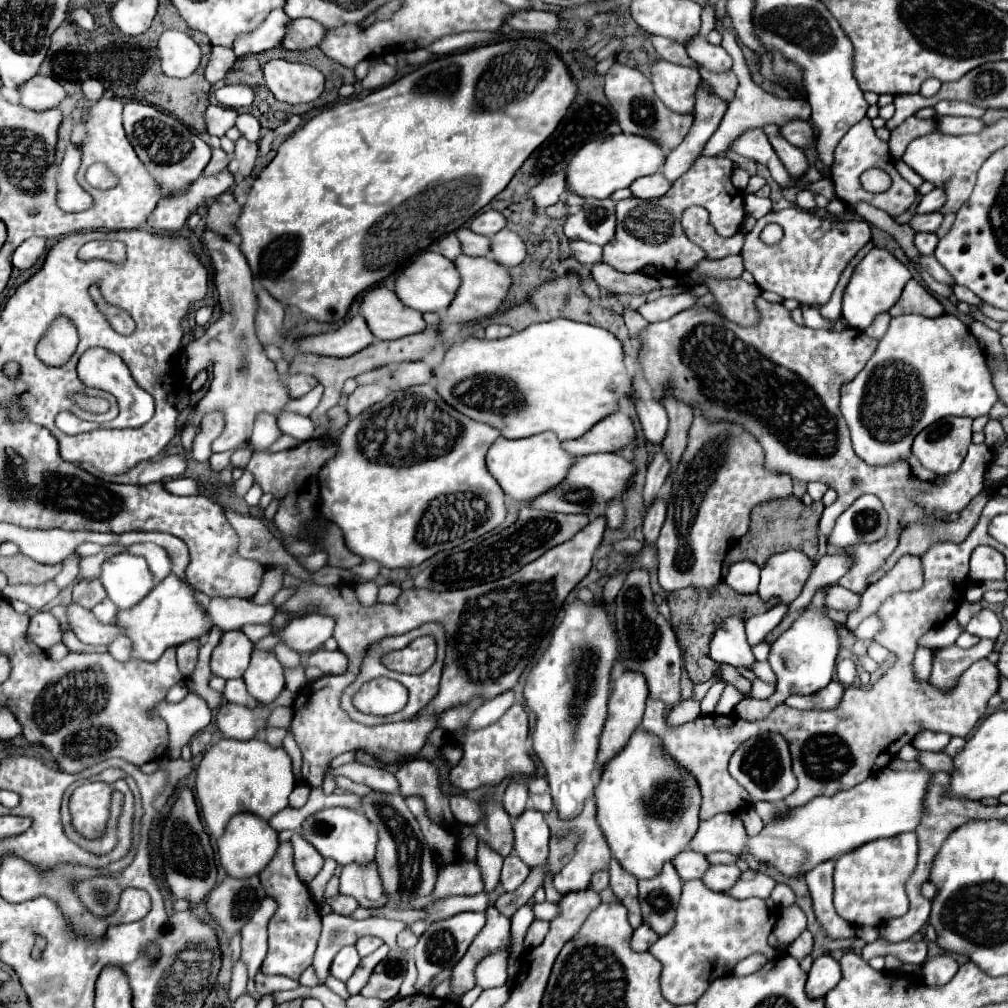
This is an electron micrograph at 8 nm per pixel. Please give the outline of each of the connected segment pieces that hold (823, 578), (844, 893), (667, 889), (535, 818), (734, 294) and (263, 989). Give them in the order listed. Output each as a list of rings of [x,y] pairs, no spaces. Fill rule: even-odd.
[[[824,555],[816,565],[814,565],[814,571],[802,591],[802,595],[790,603],[786,615],[806,607],[814,595],[814,591],[822,585],[836,585],[838,579],[854,565],[854,557],[852,555]]]
[[[902,833],[888,839],[876,839],[860,845],[852,853],[844,853],[836,861],[834,877],[834,907],[836,913],[852,925],[882,927],[892,917],[902,917],[908,911],[906,881],[912,877],[918,859],[916,833]]]
[[[668,861],[660,875],[648,881],[638,881],[638,889],[644,923],[650,925],[658,935],[668,933],[674,925],[676,907],[682,893],[682,881],[674,865]]]
[[[526,809],[514,821],[514,853],[528,865],[544,865],[548,859],[548,841],[550,829],[546,825],[546,817],[540,811]]]
[[[722,279],[720,285],[706,285],[714,295],[714,301],[728,317],[728,321],[740,327],[758,325],[760,315],[756,309],[756,297],[760,297],[760,289],[754,283],[746,283],[744,279]]]
[[[258,973],[256,975],[256,991],[260,995],[266,995],[266,993],[274,993],[274,991],[284,991],[284,989],[294,989],[298,983],[288,979],[288,977],[268,977],[268,975],[262,975]]]

